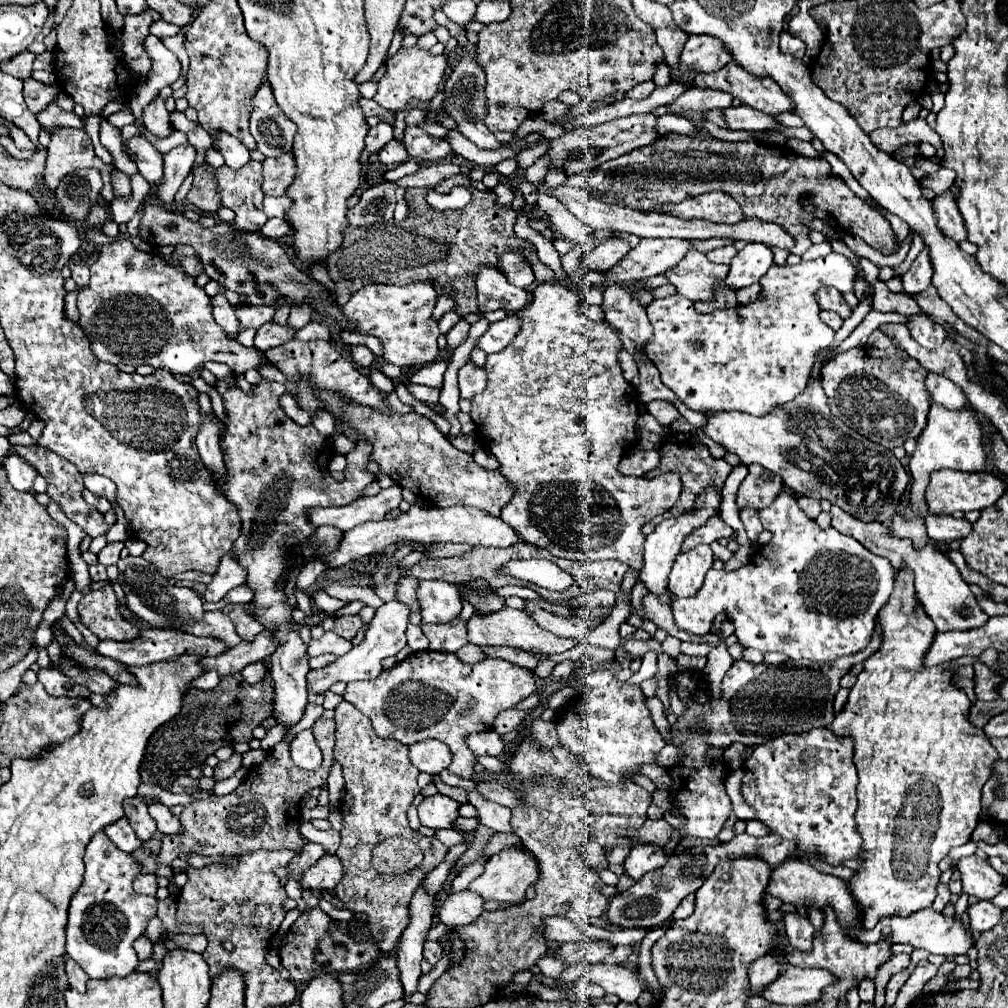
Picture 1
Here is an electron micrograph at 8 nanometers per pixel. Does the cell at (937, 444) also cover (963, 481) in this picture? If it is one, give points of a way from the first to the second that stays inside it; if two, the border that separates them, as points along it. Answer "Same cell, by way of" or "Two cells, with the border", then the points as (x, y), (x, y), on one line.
Two cells, with the border (925, 496), (925, 489), (928, 487), (930, 476), (934, 472), (937, 472), (938, 470), (952, 469), (959, 470), (962, 472), (983, 472), (987, 469)

